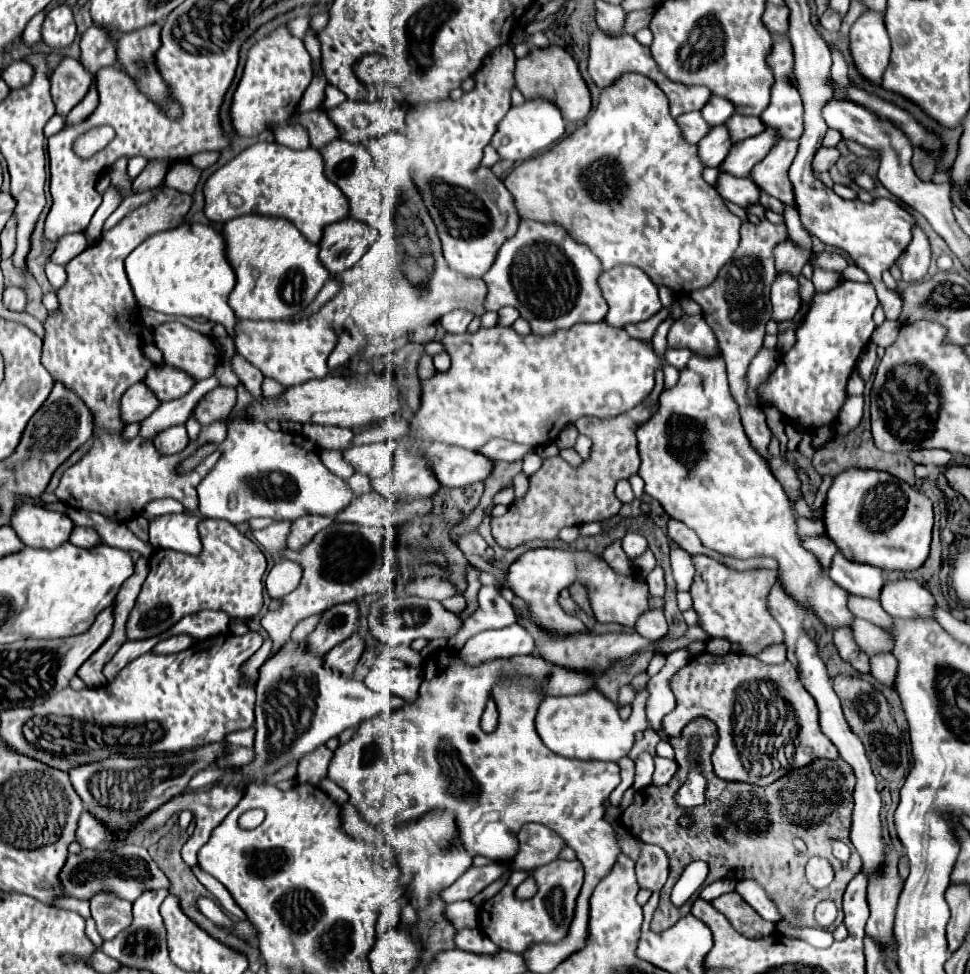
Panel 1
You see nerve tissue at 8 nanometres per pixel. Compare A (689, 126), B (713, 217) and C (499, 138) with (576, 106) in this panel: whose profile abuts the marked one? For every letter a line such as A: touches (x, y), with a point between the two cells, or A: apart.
A: apart
B: touches (586, 117)
C: touches (553, 103)

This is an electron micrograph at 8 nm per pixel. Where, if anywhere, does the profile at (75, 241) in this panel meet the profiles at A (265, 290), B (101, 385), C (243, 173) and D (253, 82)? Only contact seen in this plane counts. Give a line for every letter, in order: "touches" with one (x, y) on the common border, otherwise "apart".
A: apart
B: touches (76, 255)
C: apart
D: apart

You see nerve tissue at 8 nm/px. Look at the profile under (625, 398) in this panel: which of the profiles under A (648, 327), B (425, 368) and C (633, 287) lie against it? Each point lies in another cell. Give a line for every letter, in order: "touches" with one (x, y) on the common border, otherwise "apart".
A: touches (634, 337)
B: touches (430, 377)
C: touches (612, 325)

